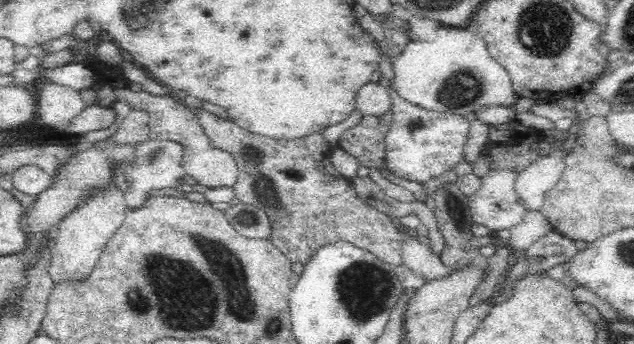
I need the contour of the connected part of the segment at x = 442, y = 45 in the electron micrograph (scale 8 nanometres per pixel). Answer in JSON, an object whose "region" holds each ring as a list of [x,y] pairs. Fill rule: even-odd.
{"region":[[[440,24],[432,41],[410,40],[404,50],[392,59],[391,64],[394,69],[396,91],[400,92],[404,99],[419,103],[428,110],[450,110],[454,114],[467,115],[469,112],[476,113],[489,106],[512,106],[520,98],[512,85],[507,67],[492,58],[483,35],[473,32],[470,28],[454,28]]]}

